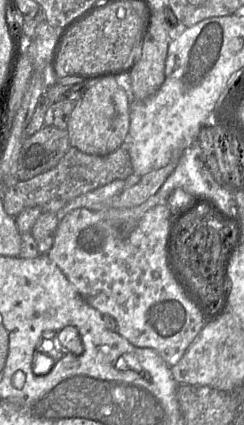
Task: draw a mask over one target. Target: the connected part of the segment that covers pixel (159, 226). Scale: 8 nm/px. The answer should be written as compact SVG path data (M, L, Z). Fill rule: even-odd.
M168 205L157 206L145 214L131 209L98 212L76 209L60 219L54 243L47 253L88 304L115 319L121 336L134 346L153 349L170 367L179 362L206 323L170 273L172 231L176 233Z

